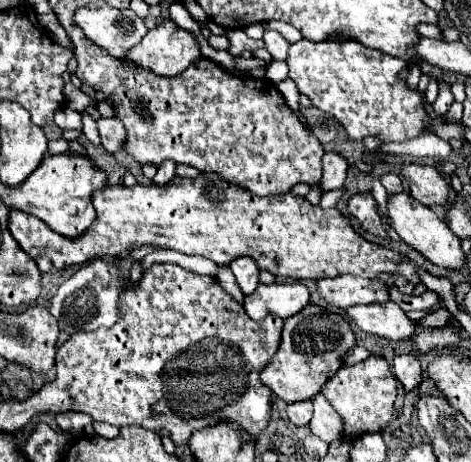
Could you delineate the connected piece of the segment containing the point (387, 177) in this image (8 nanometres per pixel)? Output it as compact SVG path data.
M388 172L388 174L382 174L380 176L380 182L382 186L388 190L388 194L398 194L398 192L404 192L404 182L398 174L394 172Z

